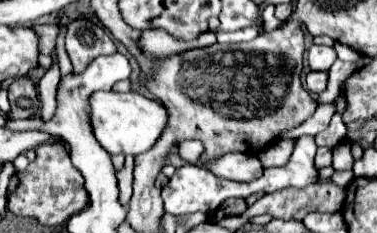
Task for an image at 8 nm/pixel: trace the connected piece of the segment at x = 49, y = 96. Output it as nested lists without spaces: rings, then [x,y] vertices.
[[[57,47],[51,53],[53,65],[47,69],[47,73],[43,75],[43,79],[39,81],[39,95],[41,95],[41,117],[47,119],[49,115],[53,115],[55,109],[55,89],[57,89],[57,81],[61,77],[59,73],[59,61],[57,61]]]

